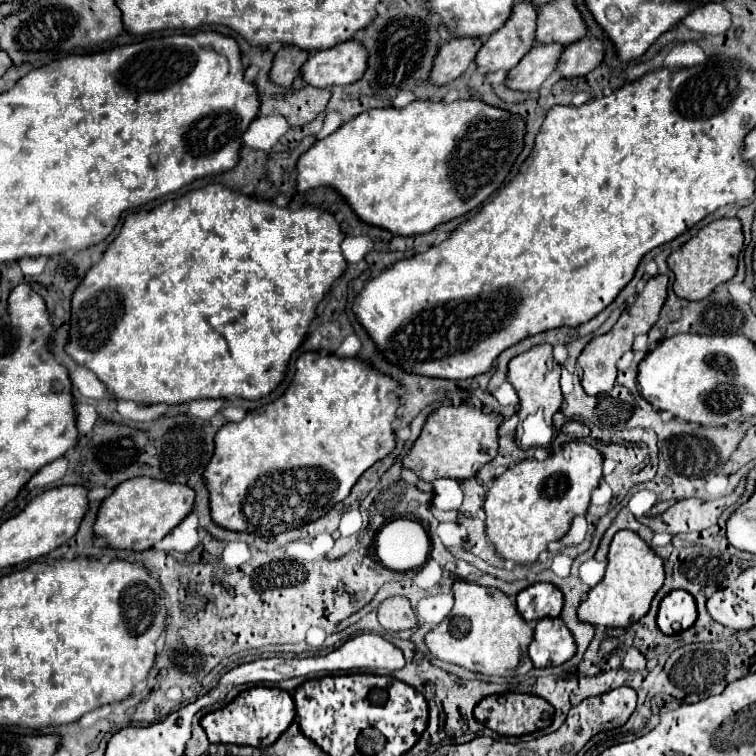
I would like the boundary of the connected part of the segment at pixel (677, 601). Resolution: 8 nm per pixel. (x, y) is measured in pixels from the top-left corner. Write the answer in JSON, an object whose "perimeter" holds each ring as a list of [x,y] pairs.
{"perimeter":[[[672,591],[660,603],[658,627],[664,635],[674,635],[672,623],[680,623],[682,629],[688,629],[694,625],[696,617],[696,601],[692,595],[688,591]]]}

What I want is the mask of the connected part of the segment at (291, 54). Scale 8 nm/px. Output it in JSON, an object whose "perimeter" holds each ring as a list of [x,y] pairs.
{"perimeter":[[[284,45],[276,53],[276,59],[274,59],[274,65],[272,65],[272,71],[270,71],[272,81],[278,83],[278,85],[284,85],[284,87],[300,89],[304,85],[302,65],[306,63],[308,55],[310,53],[304,51],[304,49],[298,49],[298,47],[292,47],[292,45]]]}

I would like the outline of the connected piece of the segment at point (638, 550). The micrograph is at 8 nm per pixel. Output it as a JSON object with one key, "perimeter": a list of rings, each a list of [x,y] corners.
{"perimeter":[[[632,531],[616,533],[610,543],[608,553],[608,567],[604,579],[590,589],[588,599],[580,603],[580,619],[586,619],[586,623],[592,623],[596,627],[628,627],[642,619],[654,595],[664,583],[664,559],[656,555],[650,545],[640,539],[640,535]]]}

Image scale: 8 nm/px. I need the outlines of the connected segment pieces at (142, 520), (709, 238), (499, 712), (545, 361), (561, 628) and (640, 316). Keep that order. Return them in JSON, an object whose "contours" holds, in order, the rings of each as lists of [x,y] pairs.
{"contours":[[[[134,477],[120,483],[114,493],[102,501],[94,533],[98,537],[106,537],[108,545],[114,549],[150,549],[192,513],[194,499],[196,493],[186,485],[156,481],[152,477]]],[[[716,219],[702,227],[698,235],[686,241],[678,251],[668,257],[668,267],[674,271],[674,293],[680,299],[702,301],[706,299],[716,285],[730,281],[738,269],[738,255],[744,245],[744,233],[740,219]]],[[[504,693],[504,695],[492,695],[482,699],[476,709],[474,715],[480,723],[484,723],[488,729],[492,729],[498,735],[504,737],[520,737],[526,733],[534,733],[540,729],[546,729],[552,721],[554,721],[554,707],[536,695],[522,695],[522,693]]],[[[542,343],[542,347],[532,347],[530,351],[514,357],[508,365],[508,381],[514,385],[518,397],[520,397],[520,419],[526,419],[528,415],[536,413],[538,409],[544,409],[544,419],[552,427],[552,415],[560,411],[562,405],[562,389],[560,389],[560,373],[562,367],[552,357],[552,345]]],[[[560,617],[540,619],[536,623],[528,655],[536,667],[562,665],[576,655],[574,635],[568,631],[568,627]]],[[[656,275],[656,277],[652,277],[652,279],[646,283],[644,291],[638,295],[636,303],[634,303],[632,307],[628,307],[628,309],[620,315],[620,319],[616,321],[616,325],[612,327],[612,331],[606,333],[606,335],[602,335],[602,337],[594,337],[594,339],[586,345],[586,349],[584,349],[584,351],[580,353],[580,357],[578,357],[578,365],[582,367],[582,373],[584,373],[584,375],[582,375],[582,387],[584,387],[584,391],[586,391],[588,395],[608,393],[608,391],[612,389],[612,385],[614,385],[614,381],[616,381],[616,373],[618,373],[618,369],[616,369],[618,359],[620,359],[626,351],[632,349],[632,343],[634,343],[634,337],[636,337],[636,335],[648,333],[648,331],[656,325],[656,321],[658,321],[658,317],[660,317],[660,309],[662,309],[664,301],[666,301],[666,295],[668,295],[668,275]]]]}

